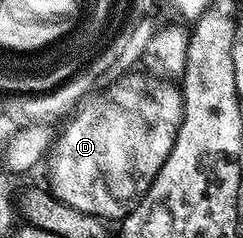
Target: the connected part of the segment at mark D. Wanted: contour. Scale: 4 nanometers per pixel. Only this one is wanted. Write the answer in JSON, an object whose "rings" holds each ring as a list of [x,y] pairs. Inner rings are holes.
{"rings":[[[148,71],[117,76],[112,85],[93,92],[67,118],[68,126],[59,130],[46,161],[47,188],[62,203],[74,207],[74,211],[101,219],[123,219],[144,198],[158,171],[162,171],[162,163],[166,163],[166,155],[170,155],[176,142],[183,110],[184,94],[175,80],[153,76]]]}

